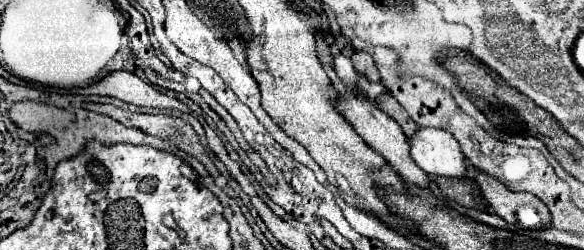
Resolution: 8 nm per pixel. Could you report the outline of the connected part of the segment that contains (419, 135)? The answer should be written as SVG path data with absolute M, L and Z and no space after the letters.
M419 128L411 138L411 156L415 164L431 176L465 178L467 158L459 142L441 128Z

